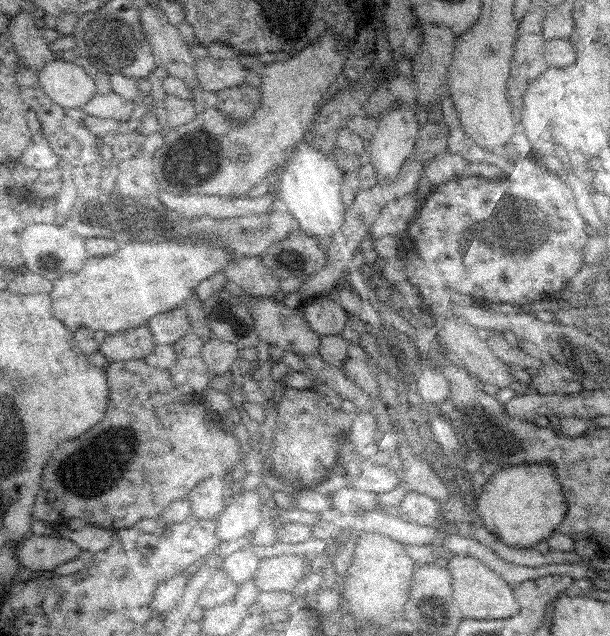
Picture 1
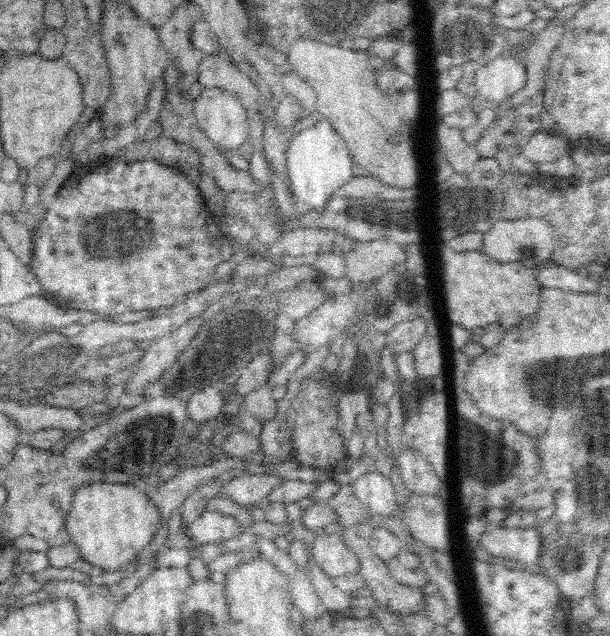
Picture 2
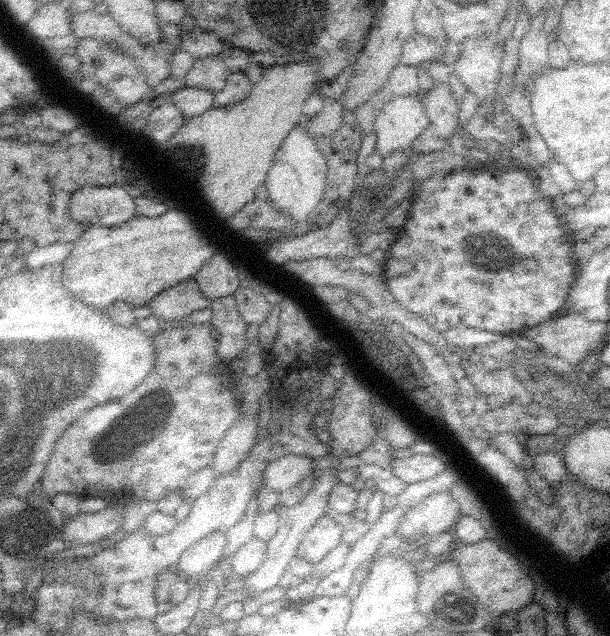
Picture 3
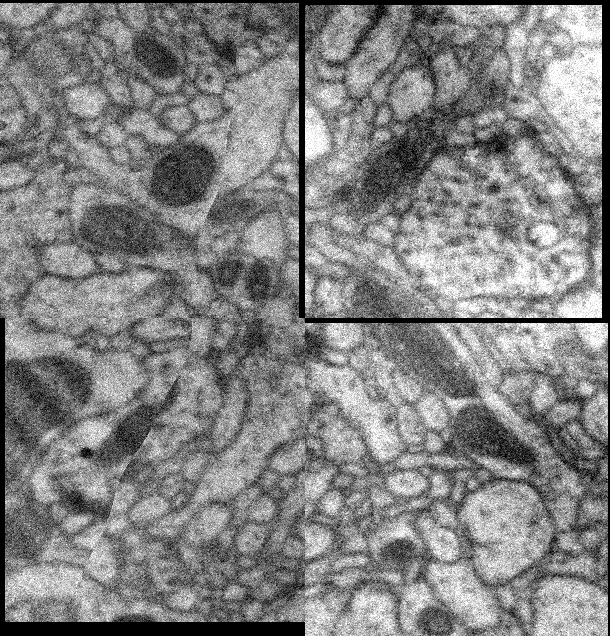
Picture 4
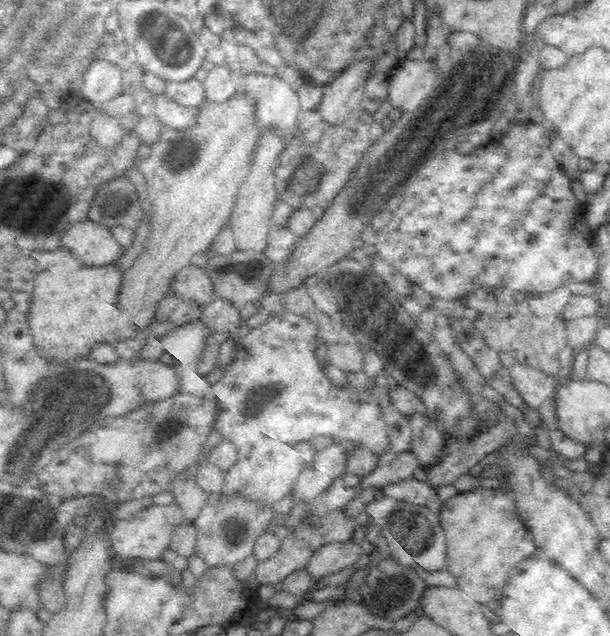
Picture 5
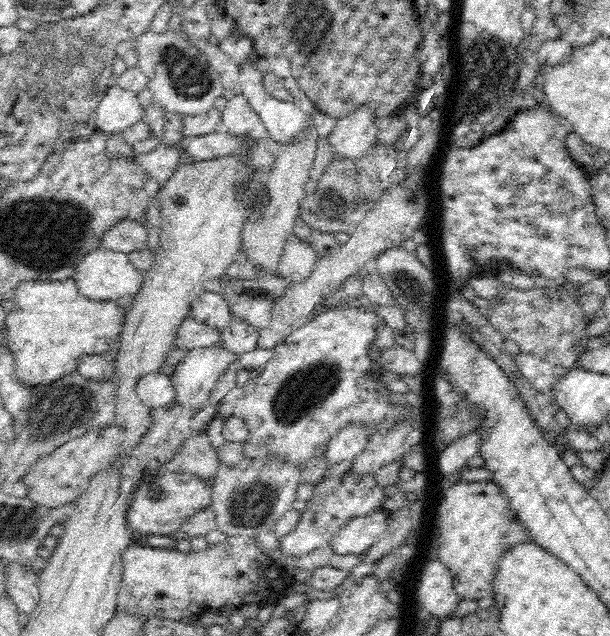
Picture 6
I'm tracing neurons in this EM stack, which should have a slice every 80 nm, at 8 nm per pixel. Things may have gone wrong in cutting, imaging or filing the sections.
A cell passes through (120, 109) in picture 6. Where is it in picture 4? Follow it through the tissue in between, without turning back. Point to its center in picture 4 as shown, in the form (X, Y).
(86, 101)

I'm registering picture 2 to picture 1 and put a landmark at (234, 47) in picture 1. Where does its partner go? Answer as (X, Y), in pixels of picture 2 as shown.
(399, 31)

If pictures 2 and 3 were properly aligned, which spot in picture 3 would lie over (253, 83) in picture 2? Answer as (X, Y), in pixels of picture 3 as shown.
(365, 94)

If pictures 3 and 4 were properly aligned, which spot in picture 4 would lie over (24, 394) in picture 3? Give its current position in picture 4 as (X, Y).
(12, 407)

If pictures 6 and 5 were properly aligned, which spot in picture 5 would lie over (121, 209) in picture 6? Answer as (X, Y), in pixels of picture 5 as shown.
(112, 182)

